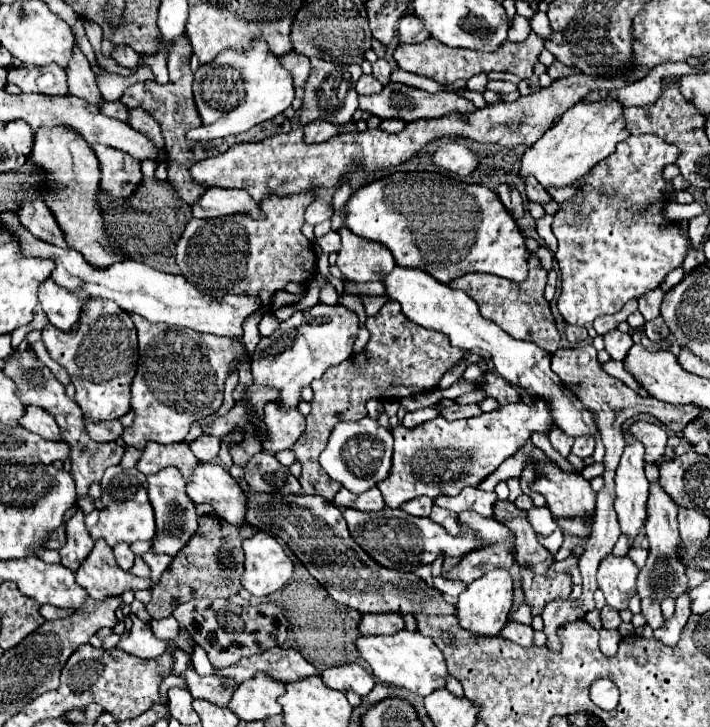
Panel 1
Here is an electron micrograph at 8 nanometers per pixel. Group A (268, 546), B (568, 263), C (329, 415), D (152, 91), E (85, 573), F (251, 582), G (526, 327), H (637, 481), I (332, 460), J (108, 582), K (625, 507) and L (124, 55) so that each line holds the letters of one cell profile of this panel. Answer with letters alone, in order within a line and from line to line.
A F
B
C
D
E J
G
H K
I
L

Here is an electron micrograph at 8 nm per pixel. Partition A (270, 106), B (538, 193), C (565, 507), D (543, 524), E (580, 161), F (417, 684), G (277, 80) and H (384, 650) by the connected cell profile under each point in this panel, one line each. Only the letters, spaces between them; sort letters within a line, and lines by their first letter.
A G
B
C
D
E
F H

